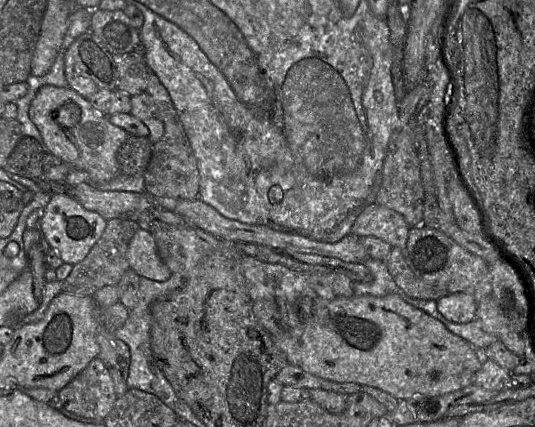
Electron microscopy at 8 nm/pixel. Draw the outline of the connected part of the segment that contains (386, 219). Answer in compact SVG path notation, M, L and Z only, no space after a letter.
M375 202L368 205L357 217L351 234L359 238L373 236L386 241L392 247L404 247L410 228L400 213Z

